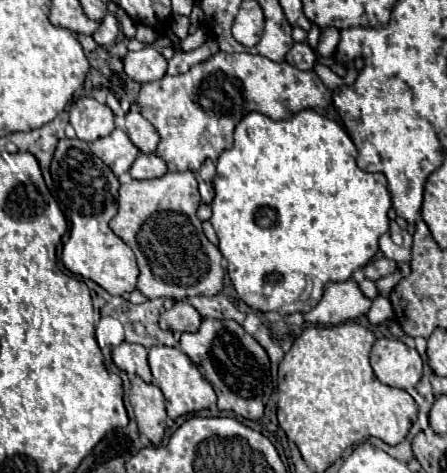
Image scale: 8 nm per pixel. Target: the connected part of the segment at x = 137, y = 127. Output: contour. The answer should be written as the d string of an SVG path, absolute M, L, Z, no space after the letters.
M138 111L126 113L126 129L130 141L142 151L142 153L154 153L158 145L158 131L150 121L146 121Z

